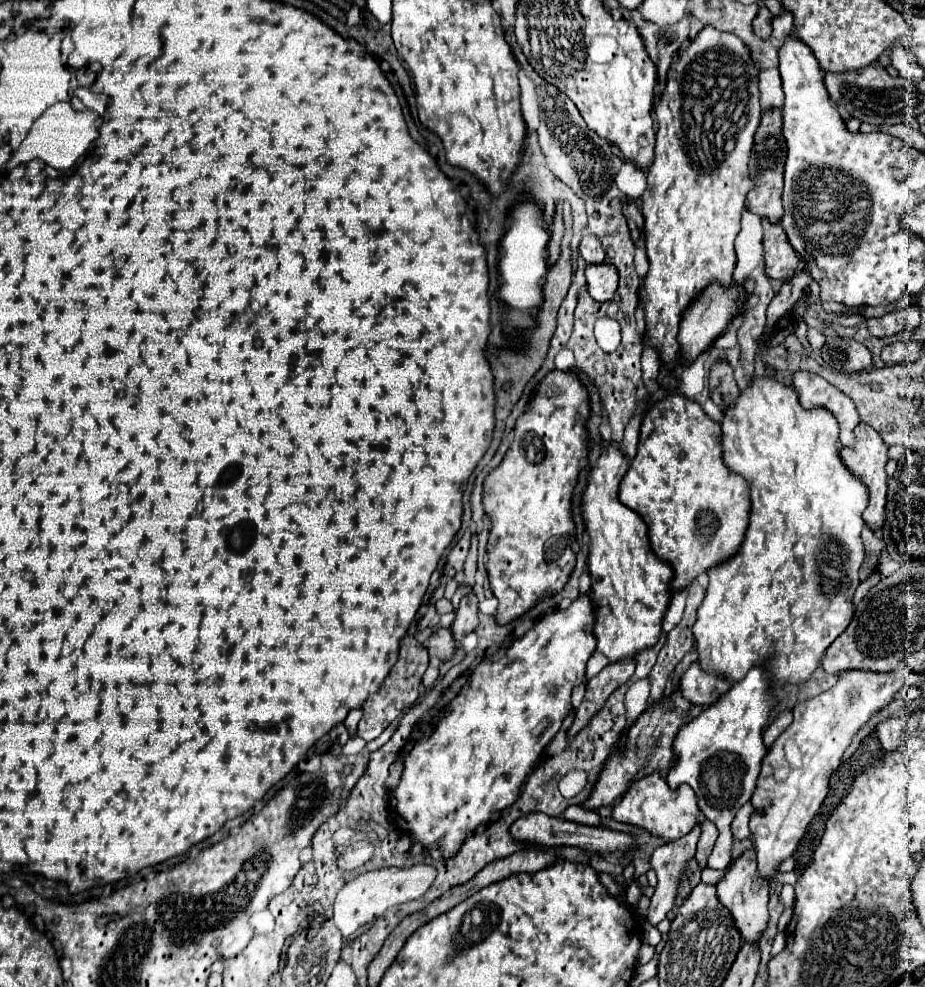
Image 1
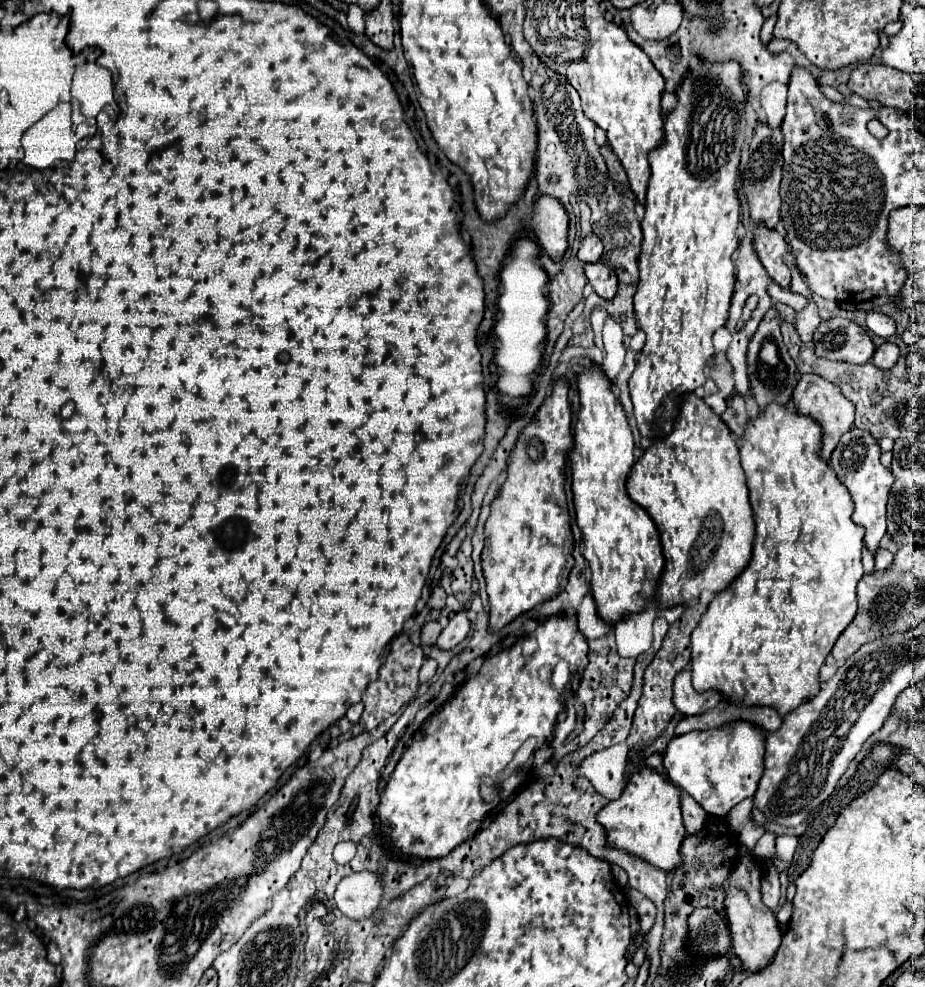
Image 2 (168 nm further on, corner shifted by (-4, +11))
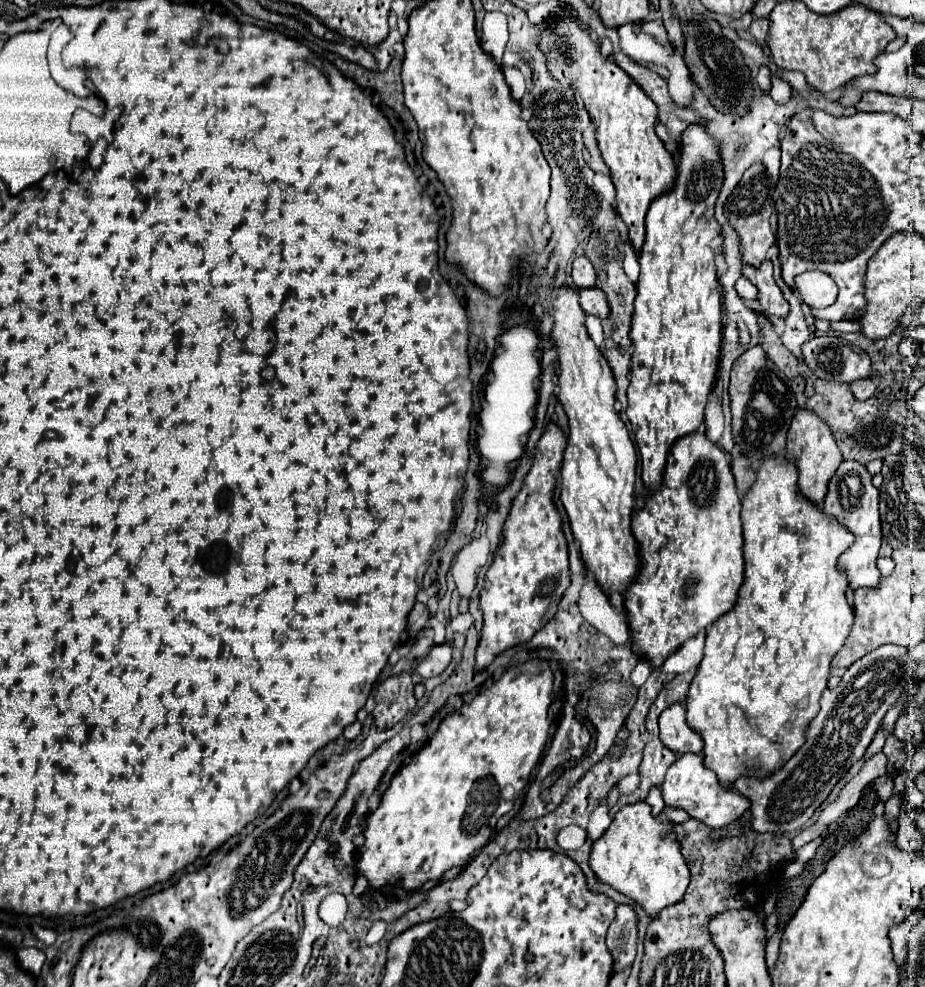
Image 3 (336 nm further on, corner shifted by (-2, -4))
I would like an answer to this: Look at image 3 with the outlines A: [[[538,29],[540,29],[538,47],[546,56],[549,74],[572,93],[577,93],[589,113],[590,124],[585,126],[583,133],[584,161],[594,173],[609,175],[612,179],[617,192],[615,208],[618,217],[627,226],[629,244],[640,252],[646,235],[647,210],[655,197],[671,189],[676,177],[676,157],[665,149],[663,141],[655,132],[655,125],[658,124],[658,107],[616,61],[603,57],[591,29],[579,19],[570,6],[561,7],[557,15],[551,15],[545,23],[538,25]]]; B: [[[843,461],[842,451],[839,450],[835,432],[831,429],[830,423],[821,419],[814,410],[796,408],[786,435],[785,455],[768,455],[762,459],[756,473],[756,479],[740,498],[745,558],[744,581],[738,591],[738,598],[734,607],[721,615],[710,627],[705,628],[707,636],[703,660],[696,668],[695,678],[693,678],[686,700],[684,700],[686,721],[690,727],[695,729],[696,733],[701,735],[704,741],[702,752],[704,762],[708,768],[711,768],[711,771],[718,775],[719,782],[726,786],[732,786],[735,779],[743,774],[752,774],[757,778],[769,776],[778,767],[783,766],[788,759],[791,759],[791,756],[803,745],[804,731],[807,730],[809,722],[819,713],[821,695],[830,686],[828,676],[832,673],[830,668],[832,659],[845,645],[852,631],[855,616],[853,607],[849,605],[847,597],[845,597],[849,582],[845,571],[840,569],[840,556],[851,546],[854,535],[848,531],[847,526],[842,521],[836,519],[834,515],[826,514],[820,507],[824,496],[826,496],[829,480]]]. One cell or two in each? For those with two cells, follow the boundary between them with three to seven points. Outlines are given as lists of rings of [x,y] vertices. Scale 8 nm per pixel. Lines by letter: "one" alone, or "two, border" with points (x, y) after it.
A: two, border (590, 124), (593, 126), (598, 149), (610, 175)
B: two, border (785, 455), (795, 464), (798, 471), (799, 491), (806, 498), (819, 504)

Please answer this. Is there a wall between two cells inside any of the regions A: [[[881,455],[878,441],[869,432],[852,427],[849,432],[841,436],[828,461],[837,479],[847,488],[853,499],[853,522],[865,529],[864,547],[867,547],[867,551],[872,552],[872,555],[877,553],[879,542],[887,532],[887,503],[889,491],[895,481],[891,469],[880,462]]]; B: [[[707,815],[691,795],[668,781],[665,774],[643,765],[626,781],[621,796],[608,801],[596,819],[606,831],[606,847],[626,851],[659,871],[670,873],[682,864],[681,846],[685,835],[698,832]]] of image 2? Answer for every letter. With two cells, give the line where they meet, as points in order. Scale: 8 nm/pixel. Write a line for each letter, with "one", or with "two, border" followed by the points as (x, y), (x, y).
A: one
B: two, border (680, 790), (679, 803), (686, 834)

